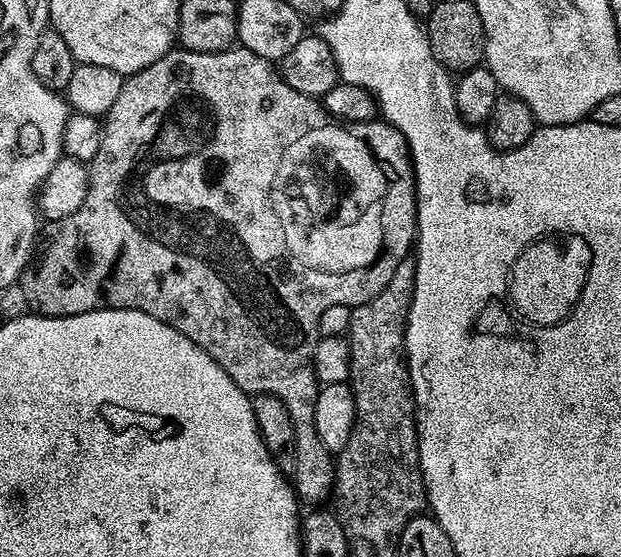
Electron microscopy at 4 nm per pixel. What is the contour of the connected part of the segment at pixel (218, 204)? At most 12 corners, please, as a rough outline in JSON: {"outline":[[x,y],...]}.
{"outline":[[250,50],[125,78],[21,274],[281,398],[417,236],[409,144]]}

